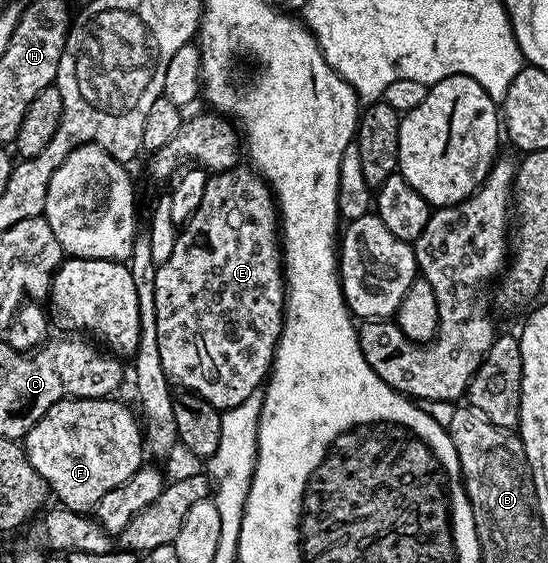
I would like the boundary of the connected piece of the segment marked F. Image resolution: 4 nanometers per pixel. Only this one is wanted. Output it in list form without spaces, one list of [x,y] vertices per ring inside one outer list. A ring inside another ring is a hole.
[[[116,398],[60,400],[25,434],[22,447],[30,466],[34,466],[63,507],[91,513],[102,494],[122,486],[145,463],[142,424],[133,412]]]

